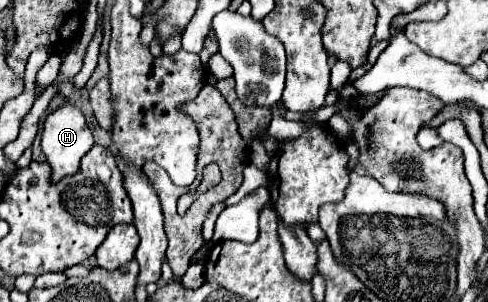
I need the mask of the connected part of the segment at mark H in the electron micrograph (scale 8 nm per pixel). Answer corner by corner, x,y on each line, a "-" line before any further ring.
63,104
45,118
43,134
41,134
41,148
47,156
47,162
53,168
55,180
65,178
67,174
75,174
75,170
79,170
79,160
91,146
93,146
93,136
91,136
91,130
79,108
75,108
71,104

